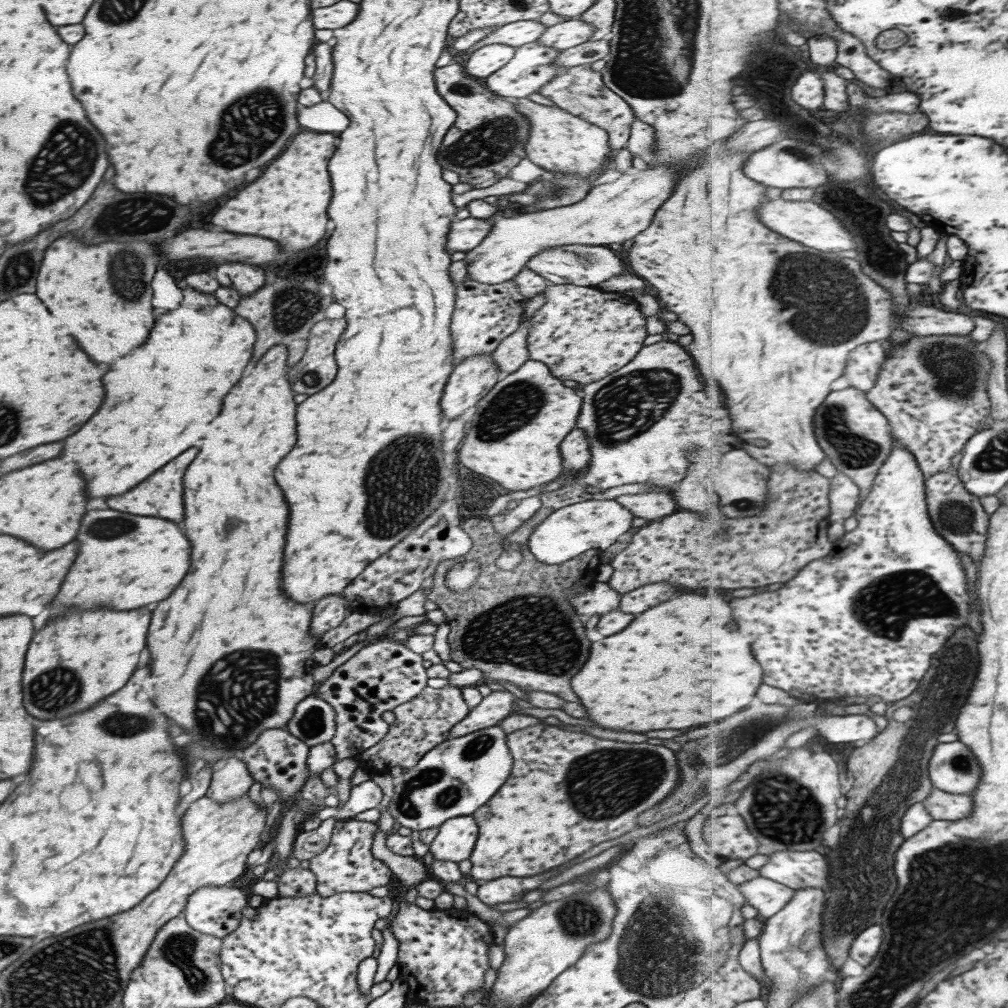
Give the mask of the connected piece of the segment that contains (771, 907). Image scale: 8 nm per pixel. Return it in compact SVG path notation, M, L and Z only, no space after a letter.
M760 875L741 884L739 889L745 895L747 903L757 908L759 914L766 919L785 908L796 891L794 888Z

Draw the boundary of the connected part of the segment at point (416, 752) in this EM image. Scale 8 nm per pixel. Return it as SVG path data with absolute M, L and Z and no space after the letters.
M425 685L417 696L397 705L391 712L395 719L388 725L387 734L358 755L358 767L377 775L387 773L392 766L403 769L415 766L427 750L447 738L451 727L467 715L469 708L462 699L459 687L445 685L435 689Z

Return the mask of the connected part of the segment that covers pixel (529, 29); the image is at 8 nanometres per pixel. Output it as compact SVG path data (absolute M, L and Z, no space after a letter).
M519 20L517 22L510 22L497 29L487 33L485 38L477 41L468 49L465 49L465 54L471 54L477 48L481 48L483 44L505 44L516 48L518 46L535 42L535 39L545 31L543 26L538 20Z

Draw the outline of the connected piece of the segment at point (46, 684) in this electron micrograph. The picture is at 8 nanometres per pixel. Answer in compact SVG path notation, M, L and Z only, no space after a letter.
M95 608L87 612L71 612L43 626L31 638L25 654L21 676L25 710L39 720L65 718L83 712L83 708L91 708L107 694L117 692L139 662L147 624L147 608L135 608L129 612Z

